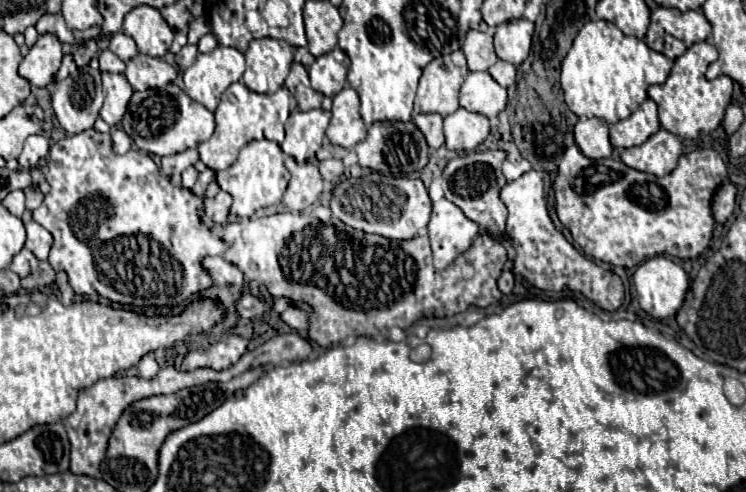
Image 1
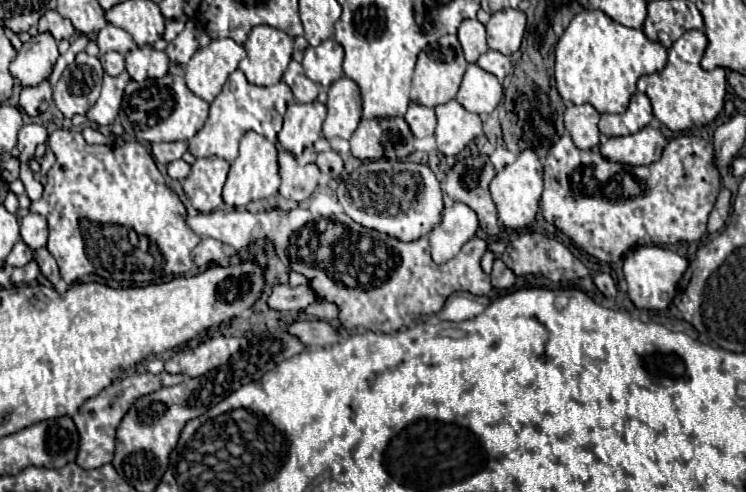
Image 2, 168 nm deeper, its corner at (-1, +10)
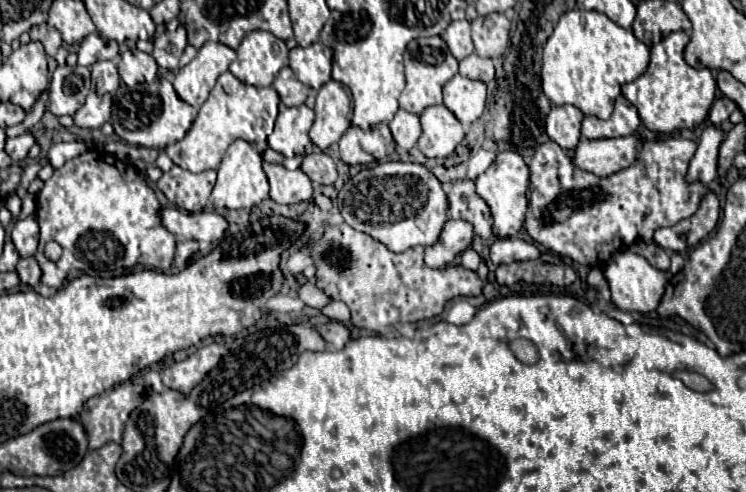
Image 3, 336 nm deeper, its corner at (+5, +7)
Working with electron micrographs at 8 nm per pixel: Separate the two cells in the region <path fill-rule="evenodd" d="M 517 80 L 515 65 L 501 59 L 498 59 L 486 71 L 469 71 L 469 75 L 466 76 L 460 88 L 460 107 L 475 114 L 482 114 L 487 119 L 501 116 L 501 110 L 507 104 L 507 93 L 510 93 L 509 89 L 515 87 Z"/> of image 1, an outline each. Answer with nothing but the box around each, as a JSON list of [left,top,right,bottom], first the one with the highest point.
[[486,59,518,89],[460,71,509,119]]

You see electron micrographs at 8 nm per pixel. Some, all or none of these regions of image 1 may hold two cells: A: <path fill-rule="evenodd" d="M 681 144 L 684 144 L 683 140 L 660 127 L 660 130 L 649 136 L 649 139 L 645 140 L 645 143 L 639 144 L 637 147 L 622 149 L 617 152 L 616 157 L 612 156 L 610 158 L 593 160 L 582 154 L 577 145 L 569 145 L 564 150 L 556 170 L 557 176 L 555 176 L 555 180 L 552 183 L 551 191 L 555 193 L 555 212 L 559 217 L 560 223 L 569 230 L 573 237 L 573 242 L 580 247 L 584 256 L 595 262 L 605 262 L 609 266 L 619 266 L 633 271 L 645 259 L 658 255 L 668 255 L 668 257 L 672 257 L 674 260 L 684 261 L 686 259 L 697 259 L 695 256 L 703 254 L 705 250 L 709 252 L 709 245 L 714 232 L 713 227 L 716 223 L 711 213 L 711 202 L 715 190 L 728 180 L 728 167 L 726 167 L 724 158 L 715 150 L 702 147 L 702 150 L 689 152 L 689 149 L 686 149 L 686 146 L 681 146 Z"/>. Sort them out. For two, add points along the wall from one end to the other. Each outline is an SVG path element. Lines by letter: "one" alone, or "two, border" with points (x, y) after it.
A: two, border (685, 148), (679, 156), (675, 167), (666, 175), (661, 176), (634, 169), (616, 157)

